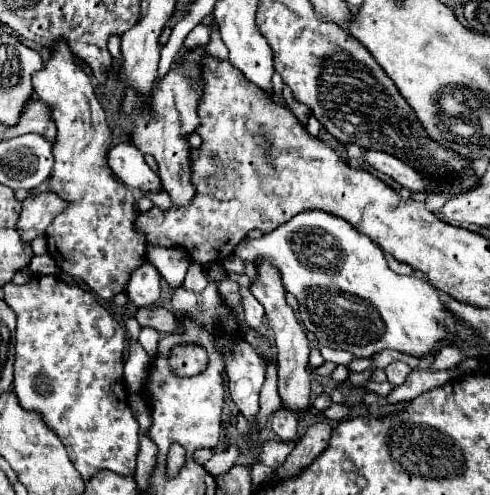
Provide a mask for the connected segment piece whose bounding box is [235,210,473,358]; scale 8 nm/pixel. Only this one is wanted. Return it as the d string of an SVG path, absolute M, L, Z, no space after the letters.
M307 210L305 214L297 214L291 218L291 222L285 222L273 232L263 234L259 240L243 240L235 248L235 254L249 262L255 258L267 258L267 262L279 270L285 292L293 294L299 302L299 318L303 326L313 332L317 342L323 346L347 350L359 358L369 358L387 348L421 358L451 334L455 334L453 342L473 338L473 330L467 330L453 318L453 314L445 310L437 296L437 290L431 288L429 282L421 280L419 276L395 274L387 266L383 250L371 242L371 238L359 234L343 218L335 218L323 210Z

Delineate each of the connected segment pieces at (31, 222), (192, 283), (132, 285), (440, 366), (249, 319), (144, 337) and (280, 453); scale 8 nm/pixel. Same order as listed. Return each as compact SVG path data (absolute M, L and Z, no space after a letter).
M33 192L21 204L23 208L19 214L17 230L23 242L45 236L45 230L53 218L67 208L67 202L63 202L55 192Z
M191 262L189 270L187 270L187 276L183 280L183 288L191 290L191 292L201 292L207 284L209 284L209 278L203 272L203 268L197 262Z
M151 262L139 266L129 282L127 282L127 296L137 306L153 306L161 298L161 274Z
M445 346L441 348L441 352L435 356L435 362L433 362L433 370L445 370L445 368L451 368L455 364L459 364L463 360L463 350L459 346Z
M241 287L241 296L243 296L245 320L250 328L258 330L264 321L265 310L248 288Z
M143 328L139 334L141 346L147 350L147 354L153 358L157 354L157 342L159 342L159 332L153 328Z
M265 440L261 444L261 452L257 456L257 462L269 466L269 468L279 468L285 458L291 454L291 448L295 448L295 442L275 442L275 440Z

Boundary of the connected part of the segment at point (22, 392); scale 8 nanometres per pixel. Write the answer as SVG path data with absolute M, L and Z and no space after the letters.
M33 276L27 284L3 286L5 302L17 314L15 342L15 392L23 408L37 410L61 438L71 462L83 476L91 478L99 470L113 470L121 476L135 472L135 454L139 450L139 426L127 408L123 386L123 342L121 324L99 304L99 300L81 286L69 286L57 276Z

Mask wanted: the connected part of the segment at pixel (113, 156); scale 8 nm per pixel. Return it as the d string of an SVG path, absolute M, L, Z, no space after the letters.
M131 144L111 146L107 160L109 160L109 168L113 170L115 178L119 178L123 184L127 184L131 188L157 190L161 186L157 172L153 172L147 166L143 152Z

